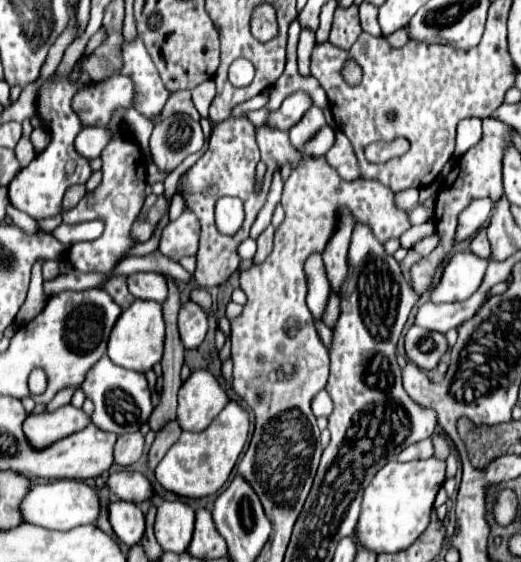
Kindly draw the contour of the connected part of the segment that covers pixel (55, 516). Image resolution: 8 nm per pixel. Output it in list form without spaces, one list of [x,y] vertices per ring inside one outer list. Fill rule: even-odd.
[[[54,480],[46,484],[32,484],[20,502],[20,516],[24,522],[42,526],[48,530],[68,530],[84,524],[94,524],[98,518],[98,494],[96,488],[80,480]]]

